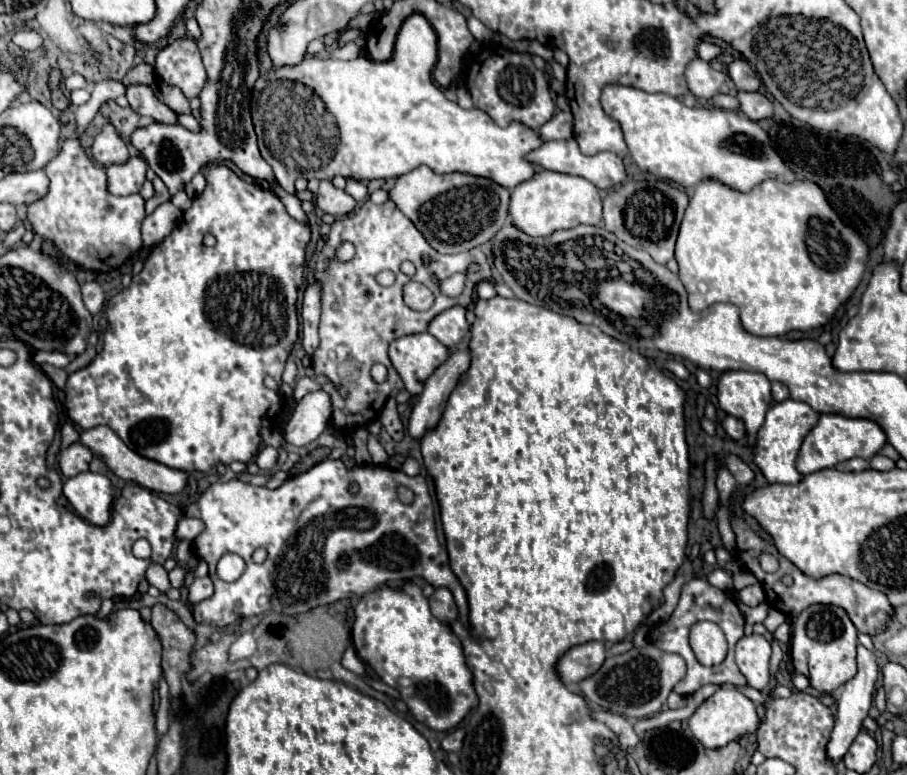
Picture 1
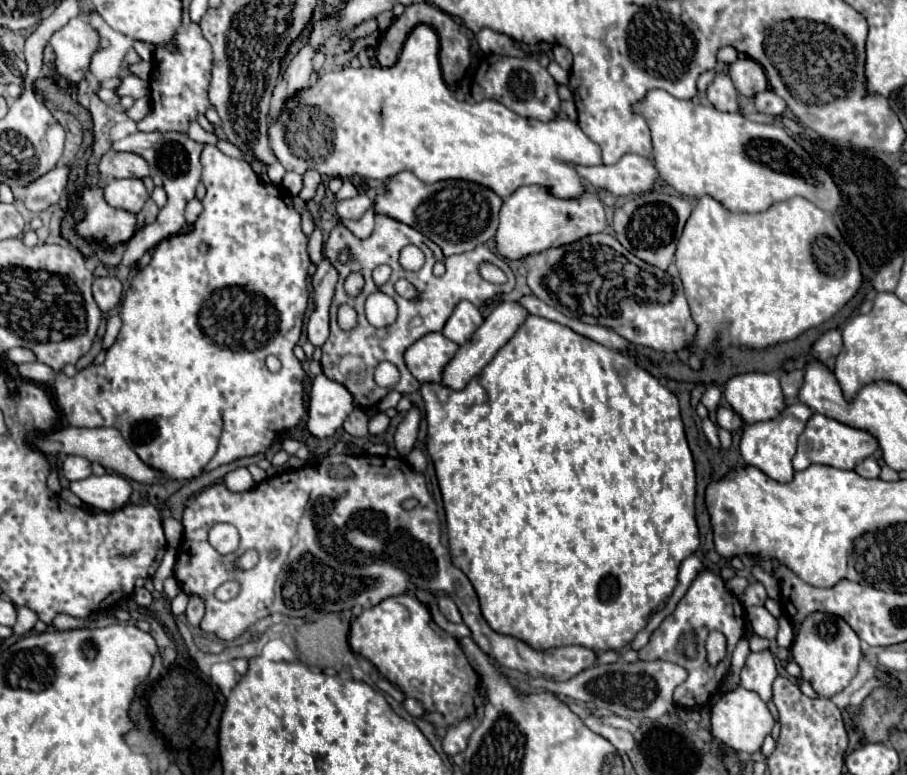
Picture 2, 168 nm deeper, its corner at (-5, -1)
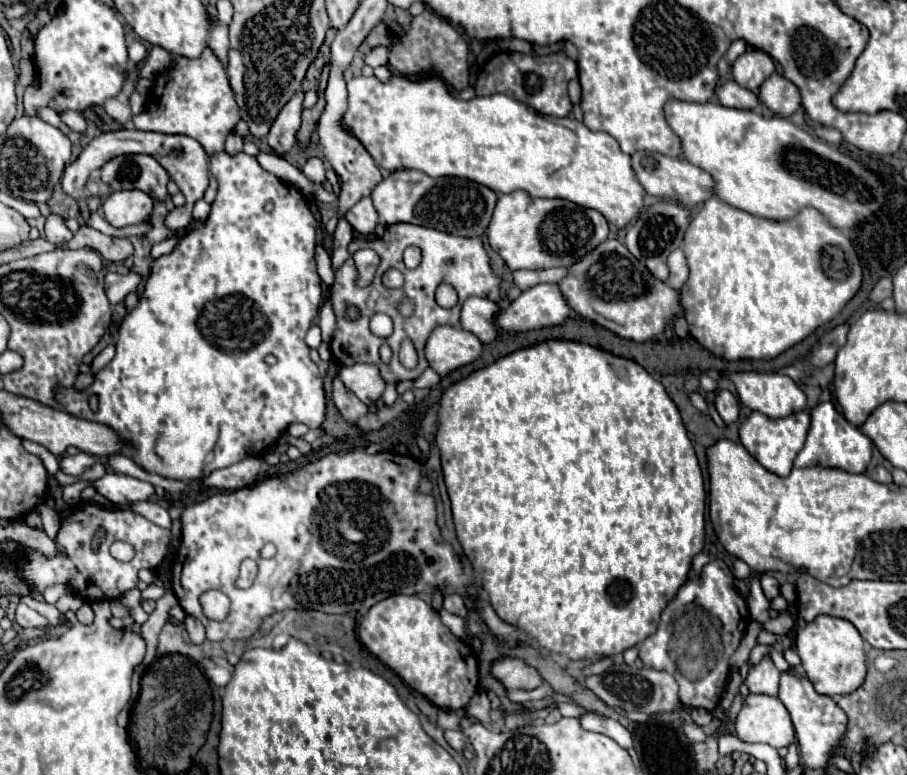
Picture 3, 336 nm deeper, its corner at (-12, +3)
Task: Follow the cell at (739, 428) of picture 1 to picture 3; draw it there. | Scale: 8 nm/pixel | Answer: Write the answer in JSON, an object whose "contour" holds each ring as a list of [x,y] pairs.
{"contour":[[[721,389],[715,395],[715,409],[725,423],[735,423],[739,415],[739,401],[729,391]]]}

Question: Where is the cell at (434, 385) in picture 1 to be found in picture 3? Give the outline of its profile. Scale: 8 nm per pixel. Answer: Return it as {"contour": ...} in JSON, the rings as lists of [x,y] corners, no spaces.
{"contour":[[[539,283],[523,291],[509,309],[497,315],[503,331],[531,331],[561,325],[571,317],[571,307],[557,283]]]}

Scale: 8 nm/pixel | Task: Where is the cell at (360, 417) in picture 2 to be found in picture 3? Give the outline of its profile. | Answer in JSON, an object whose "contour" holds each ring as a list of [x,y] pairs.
{"contour":[[[339,377],[333,379],[333,401],[335,401],[337,409],[341,411],[341,415],[343,415],[349,423],[357,423],[357,419],[367,413],[367,405],[361,403],[361,401],[341,383]]]}

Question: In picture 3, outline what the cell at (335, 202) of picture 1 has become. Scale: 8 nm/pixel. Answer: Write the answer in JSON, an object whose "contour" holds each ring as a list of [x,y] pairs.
{"contour":[[[363,197],[353,209],[349,209],[347,219],[357,233],[371,235],[379,223],[379,215],[375,213],[375,207],[371,205],[371,197]]]}

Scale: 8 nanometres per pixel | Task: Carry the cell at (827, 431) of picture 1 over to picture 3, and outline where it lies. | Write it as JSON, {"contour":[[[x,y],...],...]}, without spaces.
{"contour":[[[831,401],[819,403],[811,409],[811,427],[807,433],[805,447],[795,457],[795,467],[833,467],[843,469],[847,473],[865,473],[871,459],[873,443],[867,435],[863,435],[857,427],[849,425],[847,419],[835,409]]]}

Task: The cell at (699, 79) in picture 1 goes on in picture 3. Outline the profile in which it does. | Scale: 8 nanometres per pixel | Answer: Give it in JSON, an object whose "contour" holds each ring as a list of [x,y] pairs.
{"contour":[[[727,81],[717,87],[717,97],[721,105],[735,109],[753,109],[759,103],[759,99],[749,89],[737,85],[735,81]]]}

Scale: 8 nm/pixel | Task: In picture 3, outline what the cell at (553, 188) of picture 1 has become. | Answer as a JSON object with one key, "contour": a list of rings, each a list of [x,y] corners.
{"contour":[[[523,191],[499,195],[487,227],[489,245],[511,271],[569,267],[601,245],[607,235],[609,223],[599,211],[579,207],[565,199],[533,199]]]}

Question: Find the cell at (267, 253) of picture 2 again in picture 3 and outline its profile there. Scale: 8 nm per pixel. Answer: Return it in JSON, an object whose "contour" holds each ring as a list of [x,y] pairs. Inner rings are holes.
{"contour":[[[225,151],[223,153],[217,153],[215,157],[211,157],[209,161],[211,165],[211,175],[217,179],[219,183],[219,191],[217,191],[217,197],[211,205],[211,213],[205,221],[203,227],[195,229],[195,231],[189,231],[177,245],[177,249],[169,255],[163,255],[159,259],[153,261],[153,267],[151,267],[151,275],[147,279],[147,285],[145,285],[145,291],[143,291],[143,297],[139,301],[139,305],[127,313],[127,317],[123,319],[121,327],[119,327],[119,337],[117,337],[117,343],[115,343],[115,357],[111,359],[111,363],[107,363],[97,375],[95,375],[95,381],[89,389],[77,393],[75,389],[59,389],[57,393],[57,399],[61,403],[61,407],[75,415],[75,417],[81,417],[81,419],[87,419],[87,421],[95,421],[95,423],[101,423],[101,425],[107,425],[111,427],[123,447],[125,447],[125,453],[139,465],[143,467],[145,471],[149,473],[157,473],[165,479],[177,479],[177,481],[195,481],[195,479],[201,479],[201,473],[203,473],[203,467],[205,467],[205,457],[207,453],[213,451],[217,439],[219,439],[219,423],[217,423],[217,409],[223,405],[225,401],[225,393],[231,393],[233,389],[237,393],[243,393],[247,391],[247,397],[249,401],[255,401],[255,455],[261,455],[265,453],[283,433],[289,425],[293,423],[303,423],[307,425],[311,431],[319,429],[323,419],[325,419],[325,391],[323,391],[323,379],[319,377],[319,369],[317,365],[311,361],[309,357],[309,347],[305,343],[305,333],[307,329],[311,327],[313,319],[319,315],[319,305],[323,305],[323,289],[321,289],[321,279],[317,275],[317,267],[315,267],[315,231],[317,231],[317,219],[313,217],[303,193],[291,185],[285,185],[281,183],[273,173],[265,171],[255,157],[249,157],[245,153],[237,153],[237,155],[227,155]],[[271,201],[275,205],[275,209],[271,213],[265,211],[265,203]],[[265,355],[275,355],[277,357],[277,363],[273,367],[267,367],[265,365]],[[89,395],[97,395],[99,399],[99,411],[91,411],[89,409]]]}

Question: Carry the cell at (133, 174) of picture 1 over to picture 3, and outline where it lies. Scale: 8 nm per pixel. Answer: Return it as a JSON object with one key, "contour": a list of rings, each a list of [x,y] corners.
{"contour":[[[119,191],[111,193],[103,203],[105,219],[113,227],[127,227],[151,217],[153,199],[143,191]]]}

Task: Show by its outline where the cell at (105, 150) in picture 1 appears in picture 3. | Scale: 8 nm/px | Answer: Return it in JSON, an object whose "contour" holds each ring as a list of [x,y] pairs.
{"contour":[[[121,155],[101,167],[101,179],[113,189],[139,189],[153,201],[167,199],[169,173],[151,155]]]}

